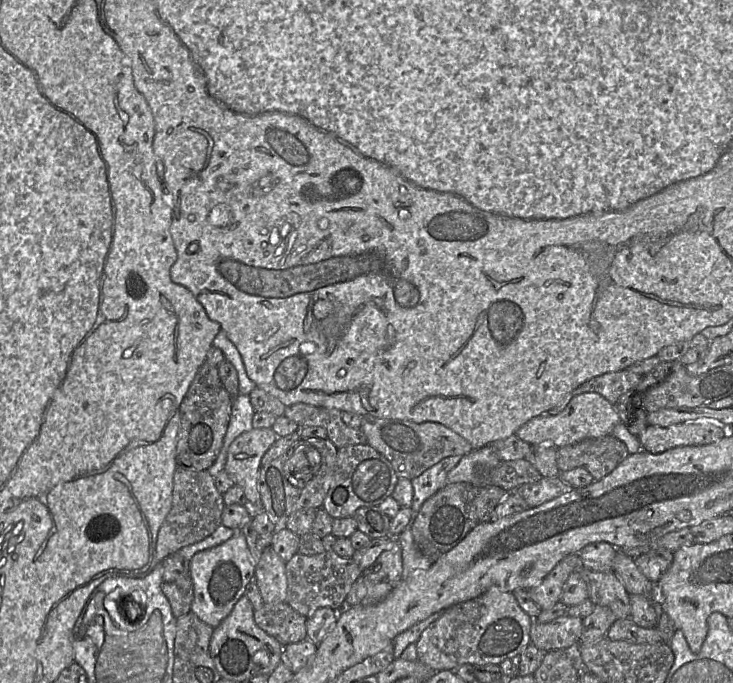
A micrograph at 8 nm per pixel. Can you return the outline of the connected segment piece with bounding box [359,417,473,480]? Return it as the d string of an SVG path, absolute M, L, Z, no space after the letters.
M363 417L359 428L366 436L367 444L391 463L397 478L412 480L446 457L464 456L473 450L472 445L462 436L436 422L415 423Z

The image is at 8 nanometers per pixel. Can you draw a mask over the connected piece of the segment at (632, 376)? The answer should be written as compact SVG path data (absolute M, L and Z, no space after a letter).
M629 369L608 372L594 377L568 393L557 406L543 415L554 416L559 414L573 397L586 392L596 392L615 405L624 394L634 389L640 383L642 377Z

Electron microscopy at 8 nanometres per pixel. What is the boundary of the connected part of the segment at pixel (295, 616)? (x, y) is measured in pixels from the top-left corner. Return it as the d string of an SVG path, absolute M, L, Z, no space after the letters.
M286 601L266 604L254 611L255 623L284 647L307 639L307 618Z

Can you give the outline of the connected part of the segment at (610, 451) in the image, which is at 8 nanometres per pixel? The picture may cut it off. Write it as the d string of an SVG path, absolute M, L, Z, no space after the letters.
M606 435L558 448L557 465L561 472L583 467L594 480L600 480L610 474L628 455L627 447L621 440Z

